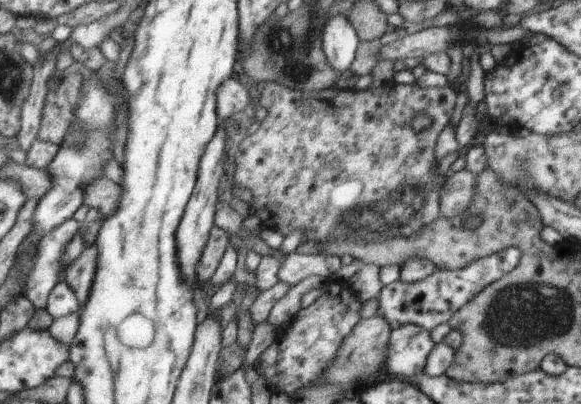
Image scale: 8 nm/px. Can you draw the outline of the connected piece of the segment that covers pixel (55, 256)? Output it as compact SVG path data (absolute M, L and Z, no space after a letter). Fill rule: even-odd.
M75 217L55 227L53 233L49 233L46 239L41 241L38 257L32 272L29 273L29 281L22 290L24 301L28 305L35 309L48 309L51 293L61 281L63 257L67 253L69 243L73 243L79 231L81 222Z

